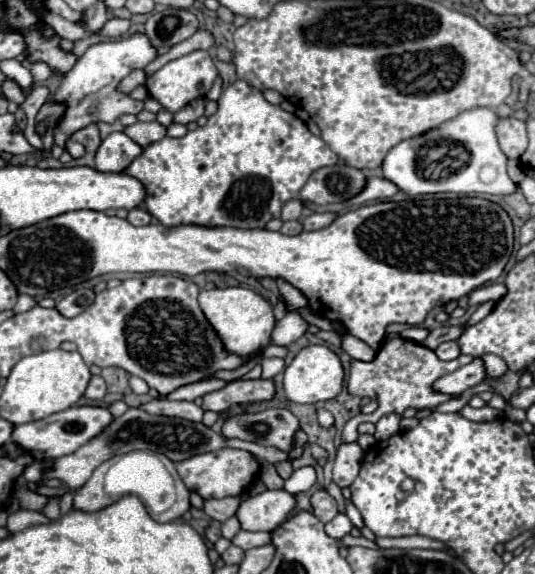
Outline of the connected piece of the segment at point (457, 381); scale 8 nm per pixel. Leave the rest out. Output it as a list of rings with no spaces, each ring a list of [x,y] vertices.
[[[475,357],[469,365],[463,365],[461,369],[441,377],[439,381],[435,381],[435,391],[441,391],[441,393],[447,393],[447,395],[459,395],[479,383],[483,383],[487,377],[487,371],[485,371],[485,363],[481,357]]]

